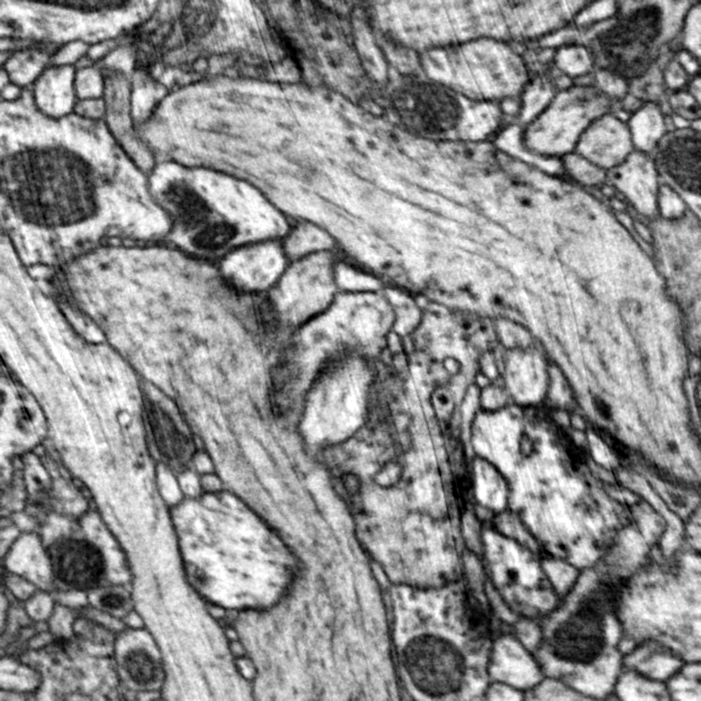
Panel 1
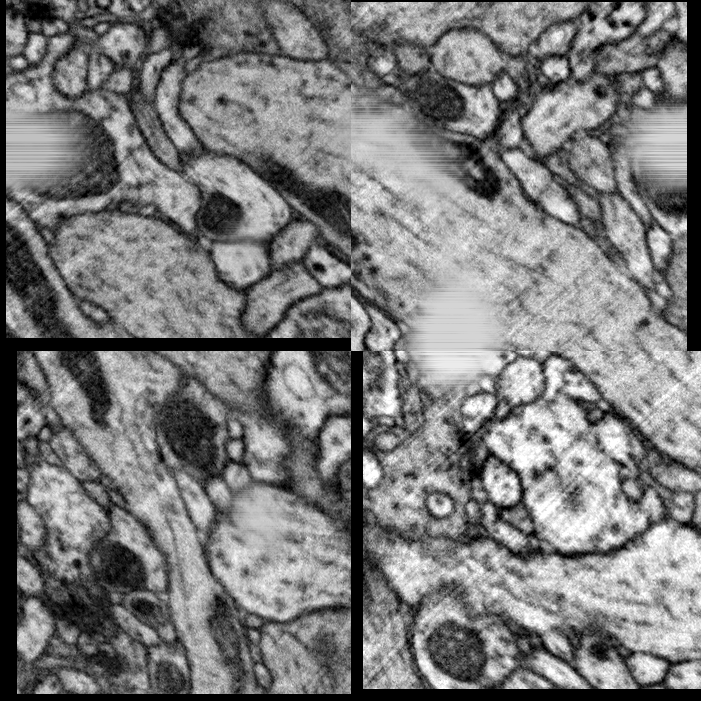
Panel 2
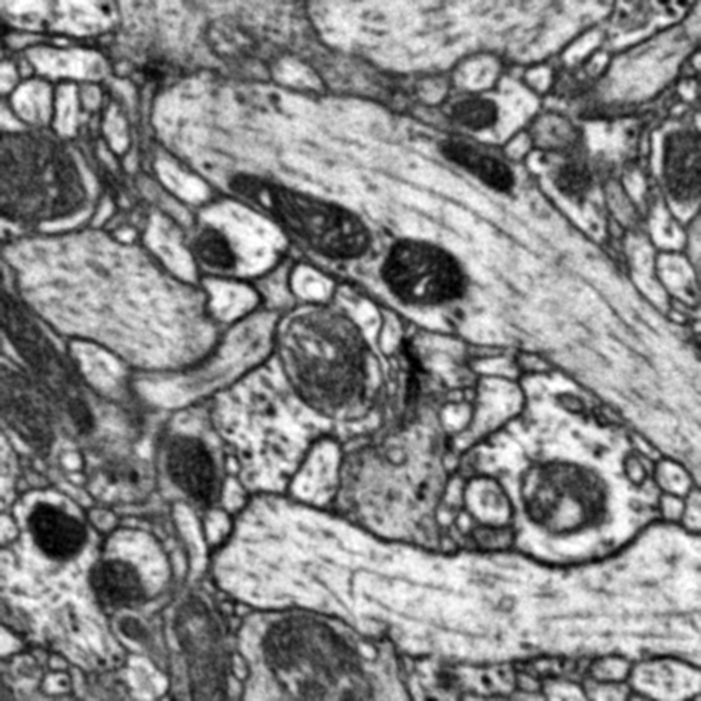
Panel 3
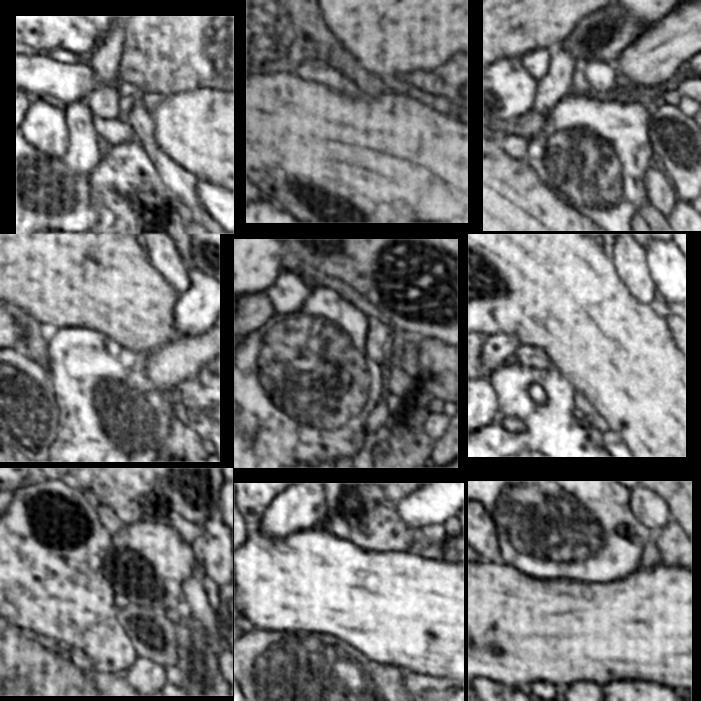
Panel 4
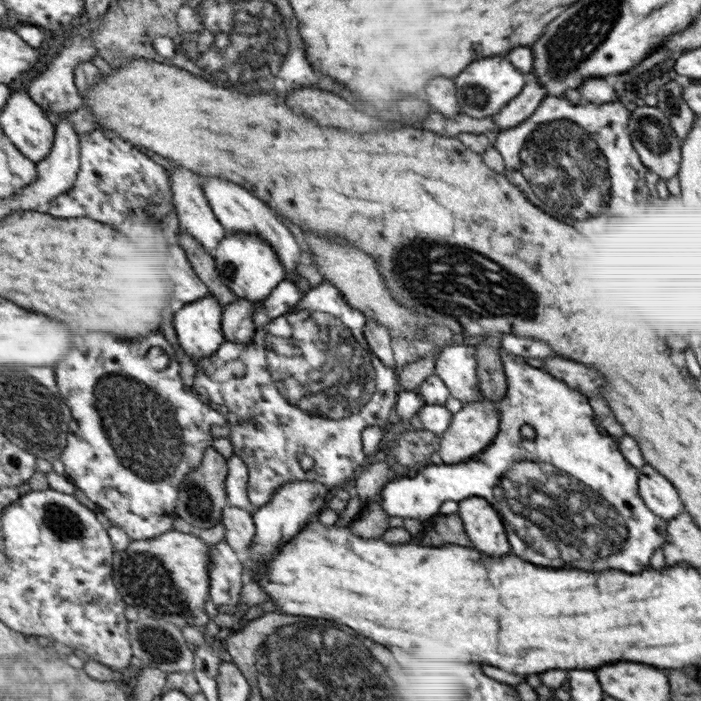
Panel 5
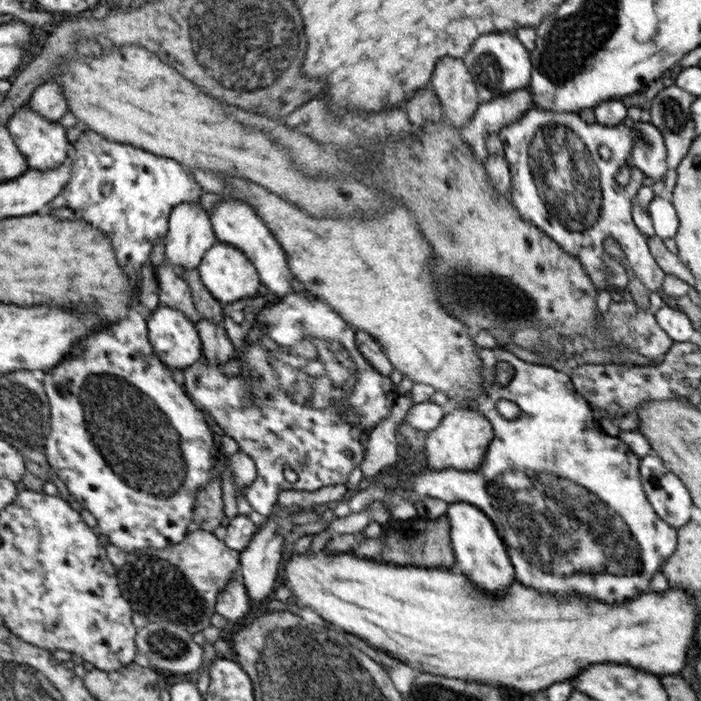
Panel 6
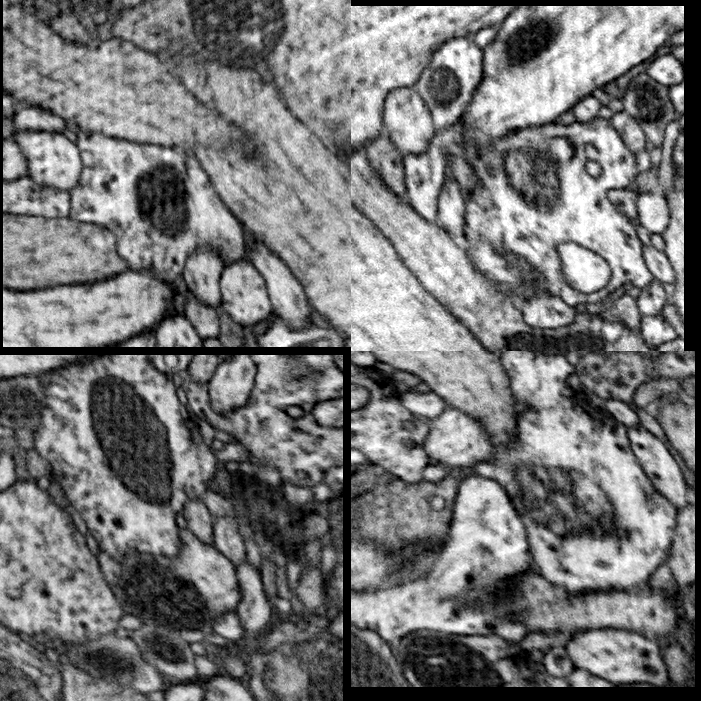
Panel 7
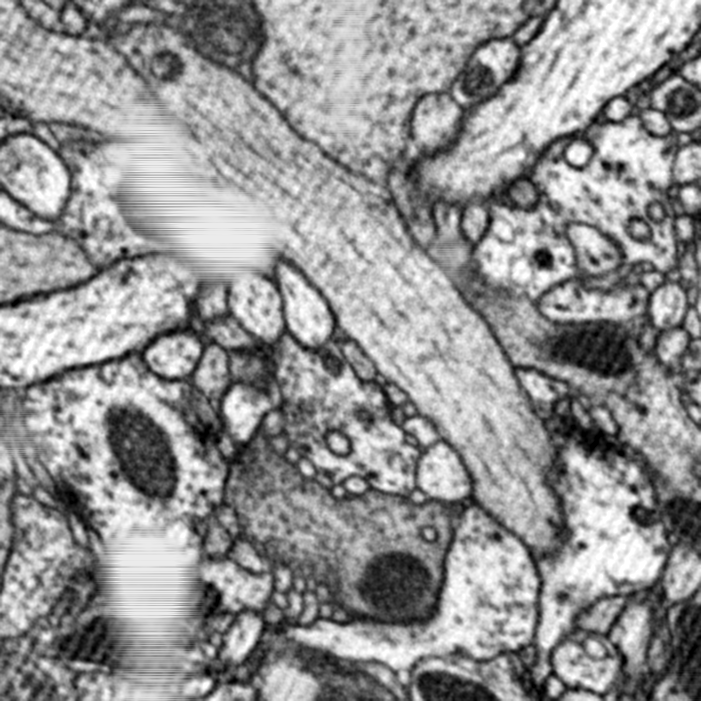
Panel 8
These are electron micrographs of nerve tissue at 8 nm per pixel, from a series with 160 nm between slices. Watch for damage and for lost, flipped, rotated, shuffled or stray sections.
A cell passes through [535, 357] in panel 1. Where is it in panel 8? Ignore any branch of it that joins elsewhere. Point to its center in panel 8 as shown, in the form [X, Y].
[440, 473]

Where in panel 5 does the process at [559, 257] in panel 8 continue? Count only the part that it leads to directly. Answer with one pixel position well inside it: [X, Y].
[579, 160]

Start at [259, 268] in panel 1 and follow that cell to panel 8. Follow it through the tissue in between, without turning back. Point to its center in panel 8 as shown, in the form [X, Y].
[176, 356]

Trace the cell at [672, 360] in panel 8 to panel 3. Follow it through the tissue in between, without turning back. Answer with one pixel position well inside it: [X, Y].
[678, 275]

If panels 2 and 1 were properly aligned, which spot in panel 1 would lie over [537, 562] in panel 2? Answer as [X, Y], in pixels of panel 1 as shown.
[520, 575]

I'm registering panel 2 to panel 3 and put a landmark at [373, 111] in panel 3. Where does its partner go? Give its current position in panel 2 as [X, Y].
[360, 101]

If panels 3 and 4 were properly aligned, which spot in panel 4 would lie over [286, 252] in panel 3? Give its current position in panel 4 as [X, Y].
[278, 257]

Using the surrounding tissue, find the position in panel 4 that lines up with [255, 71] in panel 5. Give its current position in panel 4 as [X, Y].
[267, 59]

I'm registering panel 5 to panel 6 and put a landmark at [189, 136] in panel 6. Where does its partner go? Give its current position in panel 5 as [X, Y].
[185, 133]

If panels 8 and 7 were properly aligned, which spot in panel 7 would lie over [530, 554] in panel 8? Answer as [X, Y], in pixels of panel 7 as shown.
[533, 529]

